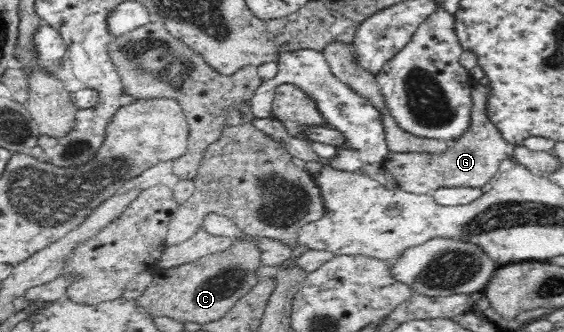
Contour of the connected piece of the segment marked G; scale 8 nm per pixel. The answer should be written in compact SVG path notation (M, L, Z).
M477 81L472 86L470 93L473 97L470 127L467 129L467 132L464 132L462 137L451 142L451 145L444 153L396 153L389 151L389 154L386 154L383 160L385 168L398 180L401 189L415 194L428 194L431 190L445 187L481 188L485 183L492 182L493 178L497 177L496 172L501 170L501 162L512 154L516 145L507 142L502 137L501 131L490 120L489 115L486 114L490 88Z

